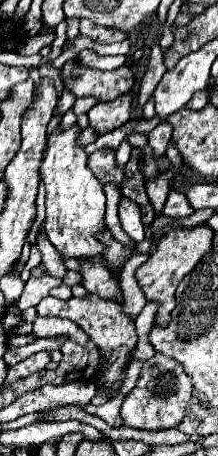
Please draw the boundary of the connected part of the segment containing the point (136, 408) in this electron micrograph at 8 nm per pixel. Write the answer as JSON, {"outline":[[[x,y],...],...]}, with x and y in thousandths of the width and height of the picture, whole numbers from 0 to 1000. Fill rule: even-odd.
{"outline":[[[716,772],[688,789],[661,794],[624,846],[569,873],[550,912],[560,912],[569,930],[606,934],[606,939],[661,939],[661,943],[807,939],[853,908],[853,890],[862,890],[872,873],[881,873],[881,838],[872,838],[872,825],[853,820],[844,803],[817,789],[798,789],[743,772]]]}

